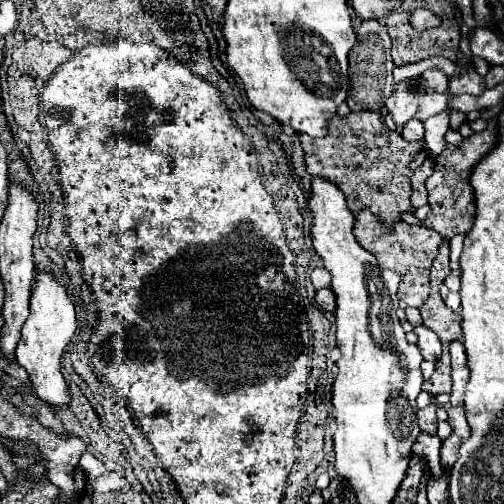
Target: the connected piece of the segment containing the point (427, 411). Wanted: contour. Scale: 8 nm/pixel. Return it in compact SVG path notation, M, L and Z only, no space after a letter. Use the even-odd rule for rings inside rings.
M427 406L422 410L418 422L420 422L420 429L426 434L436 434L438 420L436 418L436 411L431 411L433 407ZM428 416L428 418L426 418Z

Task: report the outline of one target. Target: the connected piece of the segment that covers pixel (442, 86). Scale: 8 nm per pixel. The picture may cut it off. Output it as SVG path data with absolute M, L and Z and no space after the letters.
M428 69L421 76L427 93L436 92L443 94L448 89L449 80L447 76L438 69Z

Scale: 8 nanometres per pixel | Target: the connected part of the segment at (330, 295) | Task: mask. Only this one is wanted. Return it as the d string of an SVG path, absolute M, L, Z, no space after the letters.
M322 288L316 292L316 304L326 310L326 312L334 312L334 306L336 306L336 298L334 298L334 290L330 288Z

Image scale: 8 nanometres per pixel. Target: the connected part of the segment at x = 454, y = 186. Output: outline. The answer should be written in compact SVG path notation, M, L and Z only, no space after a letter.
M494 126L486 128L484 132L472 134L464 138L460 144L452 146L448 144L444 152L436 158L434 174L426 180L426 190L428 190L428 204L430 204L430 214L426 216L424 224L426 228L436 230L444 238L452 238L460 232L468 232L472 228L472 222L476 218L476 202L474 202L474 190L470 186L470 174L474 166L498 144L498 130Z

